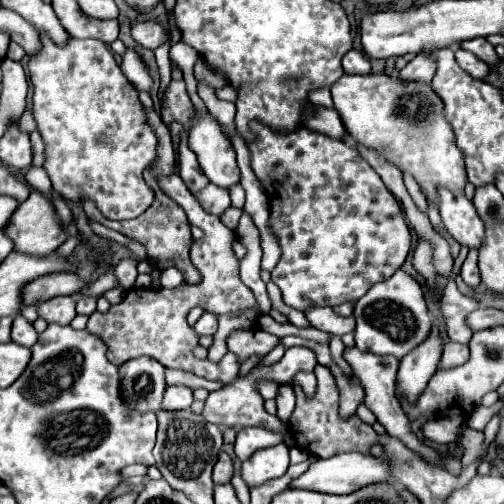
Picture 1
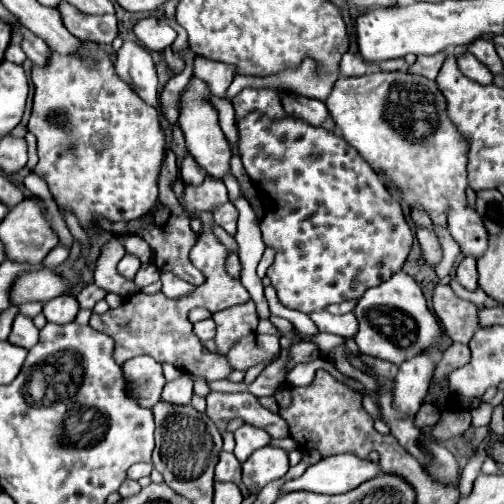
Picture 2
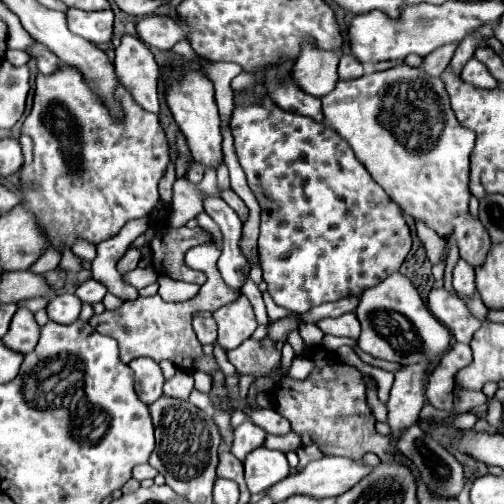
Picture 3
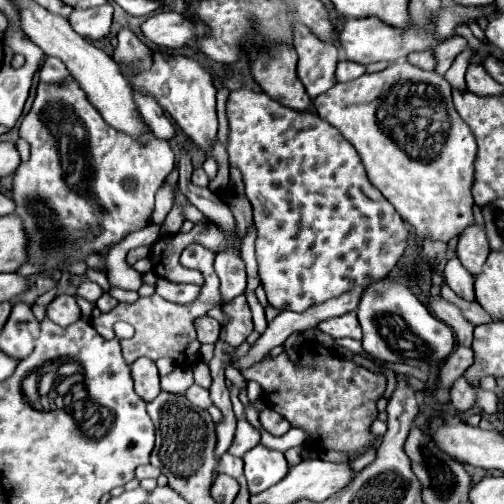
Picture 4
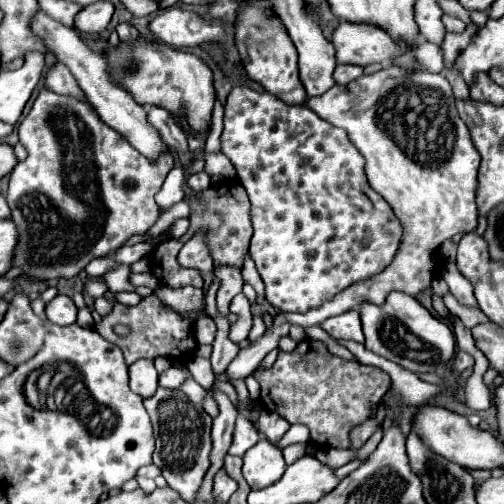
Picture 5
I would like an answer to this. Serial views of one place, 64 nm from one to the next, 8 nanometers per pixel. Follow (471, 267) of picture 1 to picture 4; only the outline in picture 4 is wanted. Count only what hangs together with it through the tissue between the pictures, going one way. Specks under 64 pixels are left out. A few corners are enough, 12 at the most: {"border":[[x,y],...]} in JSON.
{"border":[[458,258],[448,260],[444,278],[464,300],[474,302],[474,278]]}

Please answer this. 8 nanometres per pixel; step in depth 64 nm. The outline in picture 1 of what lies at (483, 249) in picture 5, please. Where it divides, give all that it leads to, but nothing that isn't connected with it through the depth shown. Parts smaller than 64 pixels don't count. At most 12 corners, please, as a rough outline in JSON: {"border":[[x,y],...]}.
{"border":[[438,188],[440,216],[466,248],[482,248],[484,222],[464,194]]}

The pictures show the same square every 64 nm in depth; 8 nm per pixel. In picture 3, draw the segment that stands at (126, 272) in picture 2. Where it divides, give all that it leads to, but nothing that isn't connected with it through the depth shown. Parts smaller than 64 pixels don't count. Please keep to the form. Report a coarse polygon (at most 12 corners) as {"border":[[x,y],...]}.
{"border":[[136,248],[118,262],[120,272],[134,270],[142,252]]}

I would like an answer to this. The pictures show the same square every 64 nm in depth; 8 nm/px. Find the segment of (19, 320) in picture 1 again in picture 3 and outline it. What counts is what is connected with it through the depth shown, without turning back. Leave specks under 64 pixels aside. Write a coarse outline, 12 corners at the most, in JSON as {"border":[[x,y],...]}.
{"border":[[18,308],[2,342],[18,354],[34,350],[40,326]]}

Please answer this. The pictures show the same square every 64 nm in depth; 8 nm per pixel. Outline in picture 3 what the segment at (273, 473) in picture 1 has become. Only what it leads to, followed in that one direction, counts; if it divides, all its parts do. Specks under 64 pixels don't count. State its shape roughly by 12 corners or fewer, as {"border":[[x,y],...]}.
{"border":[[264,446],[246,456],[246,484],[264,492],[290,472],[286,456]]}

